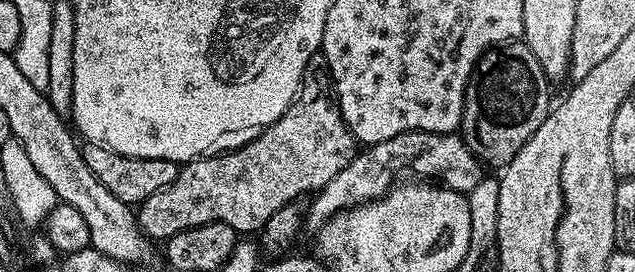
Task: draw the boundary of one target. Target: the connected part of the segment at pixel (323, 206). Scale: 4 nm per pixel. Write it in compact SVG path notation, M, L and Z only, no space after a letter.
M407 131L390 137L390 141L373 143L365 146L334 176L334 181L327 183L320 191L311 196L308 213L304 217L305 228L309 232L319 231L327 219L333 219L340 211L348 211L368 203L371 199L380 199L393 186L395 175L403 171L413 171L413 176L424 181L435 181L452 191L470 192L486 171L475 153L467 146L459 134L430 133L429 131Z

